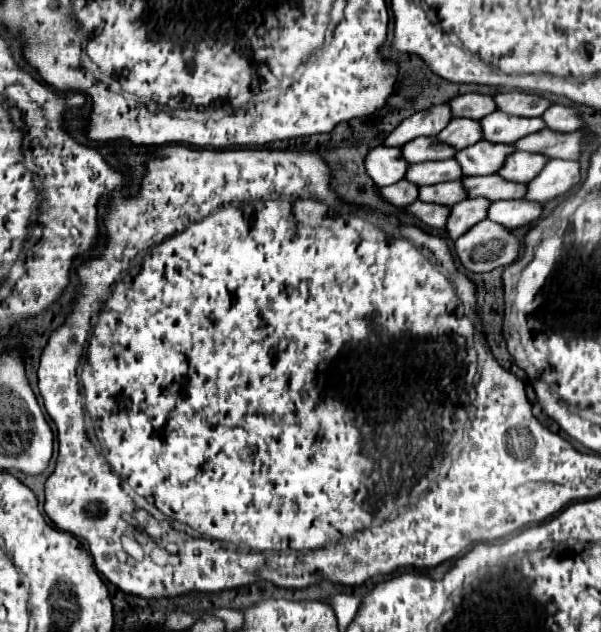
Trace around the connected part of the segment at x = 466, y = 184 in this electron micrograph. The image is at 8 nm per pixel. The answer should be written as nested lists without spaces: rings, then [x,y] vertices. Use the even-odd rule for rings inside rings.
[[[497,174],[491,176],[463,176],[461,184],[467,192],[467,198],[487,198],[491,202],[495,200],[511,200],[511,198],[523,198],[525,184],[505,182],[503,178],[497,178]]]

